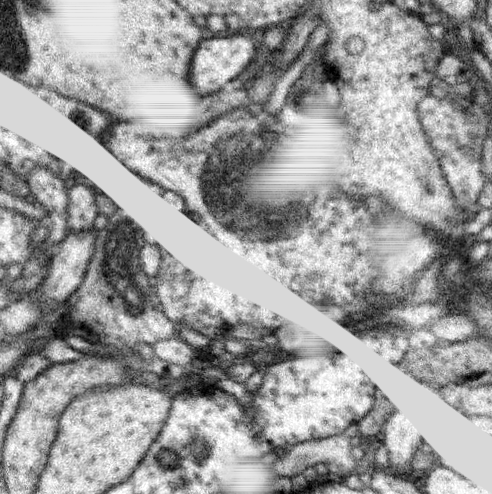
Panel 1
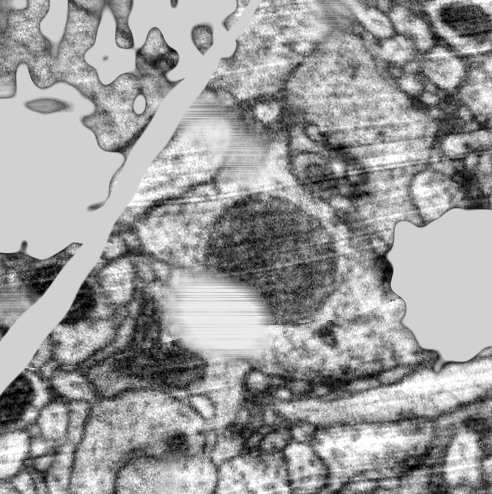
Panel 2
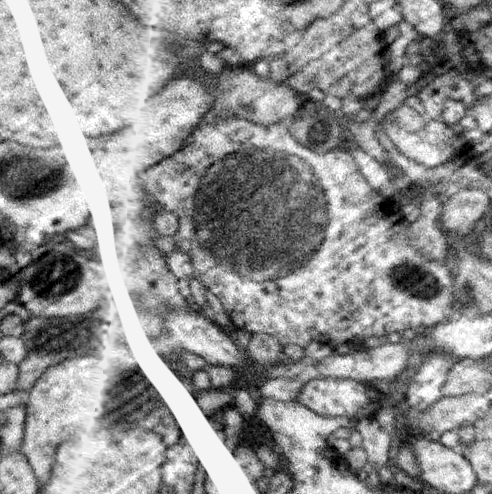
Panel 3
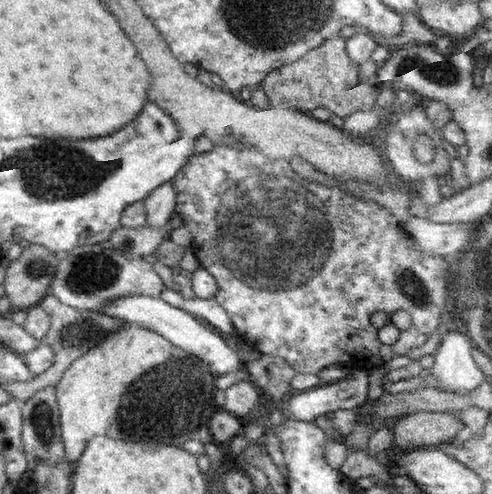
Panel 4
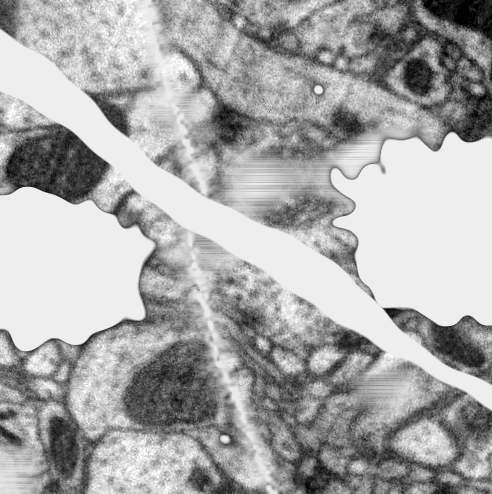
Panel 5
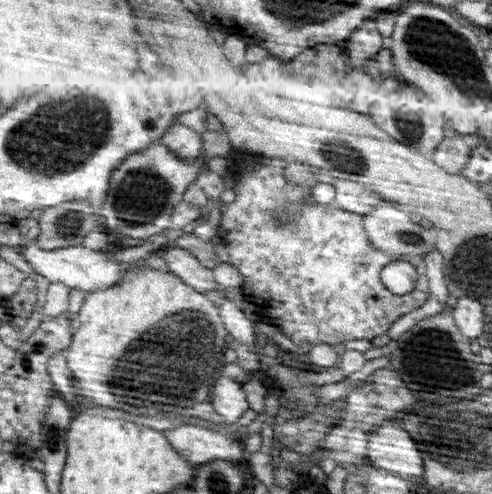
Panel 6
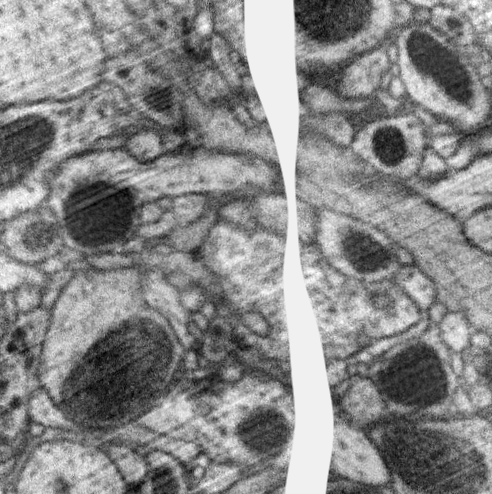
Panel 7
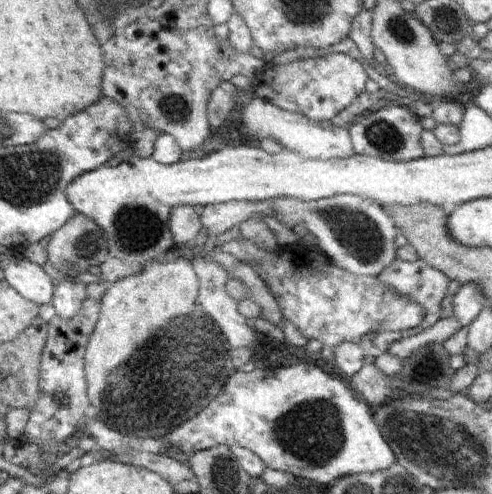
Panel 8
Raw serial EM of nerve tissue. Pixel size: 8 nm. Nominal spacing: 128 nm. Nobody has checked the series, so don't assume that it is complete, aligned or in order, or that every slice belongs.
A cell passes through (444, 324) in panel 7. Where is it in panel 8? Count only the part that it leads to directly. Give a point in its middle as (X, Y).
(469, 300)

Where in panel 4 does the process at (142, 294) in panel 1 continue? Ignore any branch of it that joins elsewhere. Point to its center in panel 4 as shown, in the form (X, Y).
(72, 333)

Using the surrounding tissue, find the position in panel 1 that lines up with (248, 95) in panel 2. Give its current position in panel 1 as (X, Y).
(255, 27)

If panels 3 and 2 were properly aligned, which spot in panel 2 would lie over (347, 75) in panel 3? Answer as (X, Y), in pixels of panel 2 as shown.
(344, 123)

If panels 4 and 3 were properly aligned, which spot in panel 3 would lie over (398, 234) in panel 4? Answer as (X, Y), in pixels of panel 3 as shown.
(392, 215)

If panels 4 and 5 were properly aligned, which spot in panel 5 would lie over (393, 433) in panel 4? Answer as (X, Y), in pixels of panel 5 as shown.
(398, 406)

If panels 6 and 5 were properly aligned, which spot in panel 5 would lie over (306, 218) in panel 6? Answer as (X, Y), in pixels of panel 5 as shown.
(316, 189)

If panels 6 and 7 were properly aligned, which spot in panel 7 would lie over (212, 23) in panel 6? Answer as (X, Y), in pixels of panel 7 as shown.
(194, 43)

